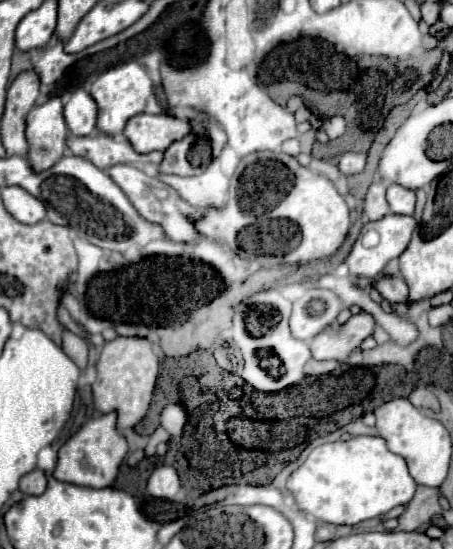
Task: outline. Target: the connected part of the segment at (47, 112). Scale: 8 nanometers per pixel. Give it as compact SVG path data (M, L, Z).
M49 98L45 104L35 106L27 114L27 162L35 174L53 168L67 148L67 126L63 116L61 98Z

